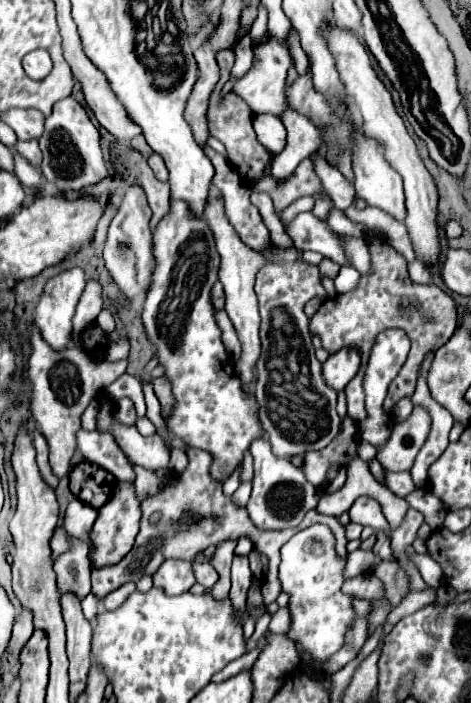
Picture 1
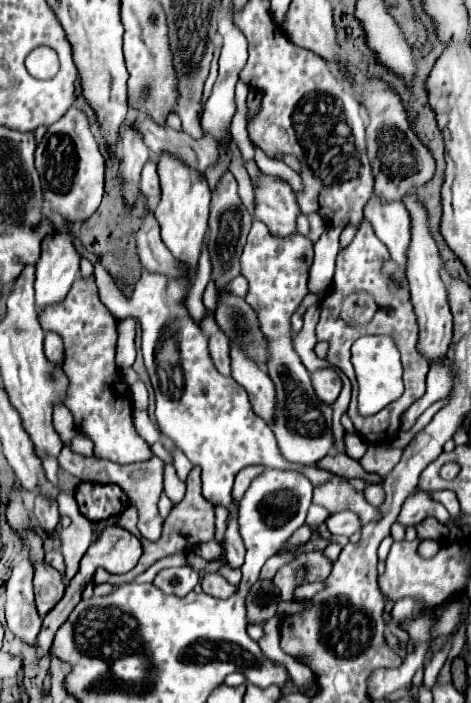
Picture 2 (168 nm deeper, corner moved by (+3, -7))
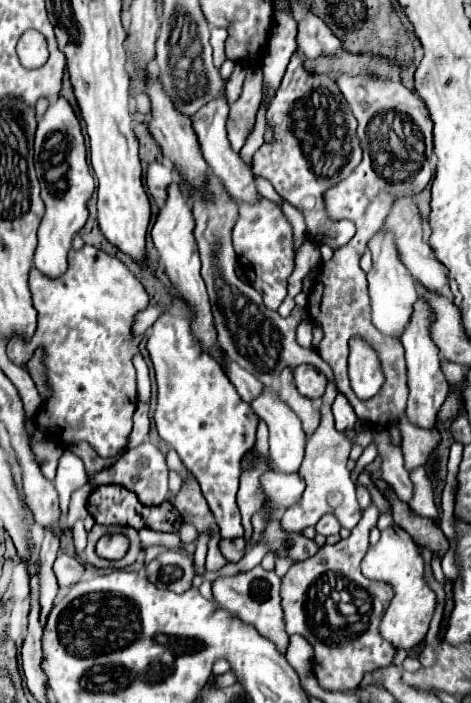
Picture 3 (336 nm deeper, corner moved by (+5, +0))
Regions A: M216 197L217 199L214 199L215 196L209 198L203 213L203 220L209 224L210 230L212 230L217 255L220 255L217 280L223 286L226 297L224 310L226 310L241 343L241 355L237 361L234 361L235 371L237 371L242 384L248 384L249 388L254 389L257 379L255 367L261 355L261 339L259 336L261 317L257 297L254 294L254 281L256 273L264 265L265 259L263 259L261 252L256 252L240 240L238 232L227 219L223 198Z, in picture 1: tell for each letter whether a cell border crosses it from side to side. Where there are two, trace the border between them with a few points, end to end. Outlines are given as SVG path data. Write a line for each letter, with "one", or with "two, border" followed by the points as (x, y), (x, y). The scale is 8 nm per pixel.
A: one

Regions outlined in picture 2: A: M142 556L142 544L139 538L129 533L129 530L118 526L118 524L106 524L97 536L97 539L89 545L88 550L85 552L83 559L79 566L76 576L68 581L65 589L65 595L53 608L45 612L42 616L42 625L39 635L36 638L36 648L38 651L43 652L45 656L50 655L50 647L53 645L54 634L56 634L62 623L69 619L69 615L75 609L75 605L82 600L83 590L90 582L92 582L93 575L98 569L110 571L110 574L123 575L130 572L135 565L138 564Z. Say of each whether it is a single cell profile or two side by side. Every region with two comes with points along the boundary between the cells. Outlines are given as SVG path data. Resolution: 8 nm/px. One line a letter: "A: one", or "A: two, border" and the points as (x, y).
A: one

